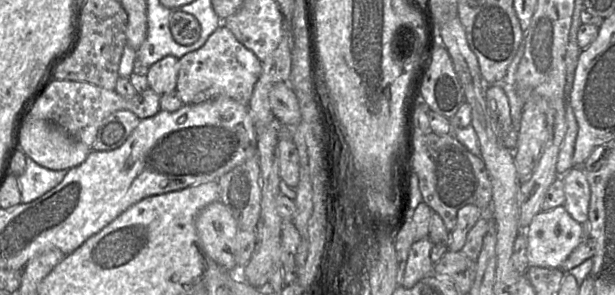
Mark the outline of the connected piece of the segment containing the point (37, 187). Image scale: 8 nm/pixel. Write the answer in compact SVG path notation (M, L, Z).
M26 156L25 171L18 176L21 203L30 203L57 186L68 170L50 170Z

